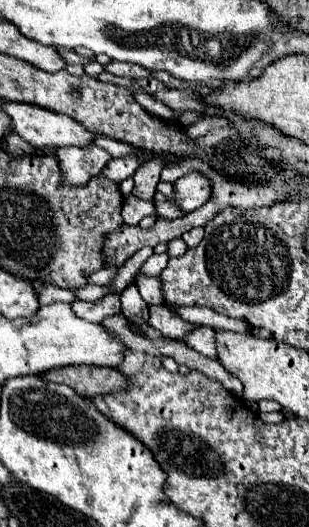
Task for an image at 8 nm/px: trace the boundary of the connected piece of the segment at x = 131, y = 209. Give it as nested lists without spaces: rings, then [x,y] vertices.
[[[134,195],[124,197],[124,205],[122,205],[122,219],[124,219],[124,223],[128,223],[128,225],[138,225],[138,221],[140,221],[142,217],[146,217],[146,215],[158,217],[152,201],[142,201],[142,199],[134,197]]]

